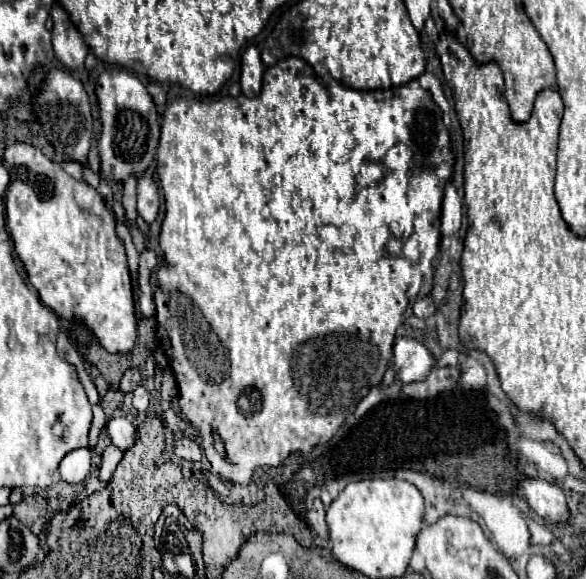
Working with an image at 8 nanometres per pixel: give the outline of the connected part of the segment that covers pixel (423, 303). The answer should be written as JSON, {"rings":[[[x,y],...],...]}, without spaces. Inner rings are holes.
{"rings":[[[429,296],[417,299],[413,305],[413,313],[416,317],[424,318],[428,316],[428,313],[433,312],[436,312],[436,307]]]}

